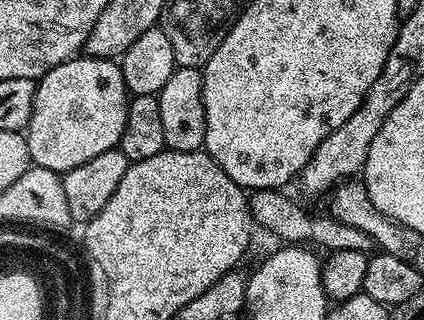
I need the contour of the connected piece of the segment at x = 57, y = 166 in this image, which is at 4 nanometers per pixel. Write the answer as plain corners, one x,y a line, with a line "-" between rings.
76,56
52,68
38,79
33,100
33,116
25,131
27,151
34,165
49,168
57,175
68,174
73,168
101,156
101,152
116,149
125,132
125,116
129,91
123,79
123,67
109,58

